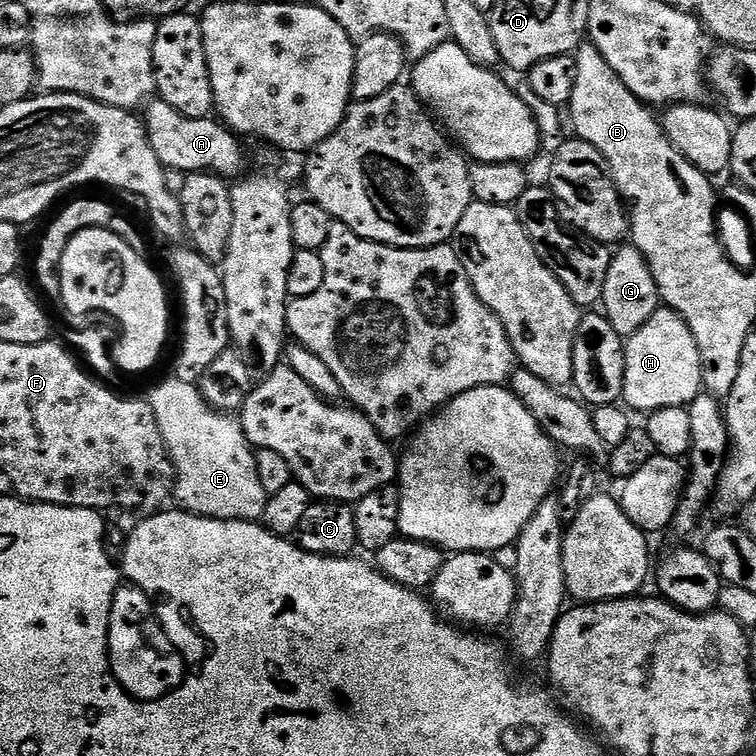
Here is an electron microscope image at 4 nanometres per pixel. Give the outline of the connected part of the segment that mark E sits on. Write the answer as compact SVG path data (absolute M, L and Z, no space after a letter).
M175 378L162 381L146 396L146 403L152 407L172 467L176 469L174 496L180 499L179 507L219 520L263 521L269 494L262 490L256 454L239 419L211 408L196 384Z

